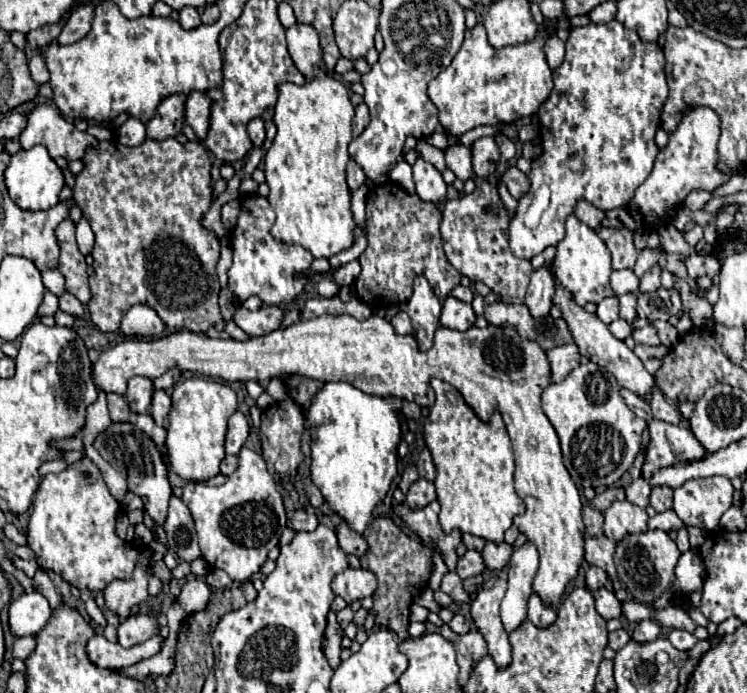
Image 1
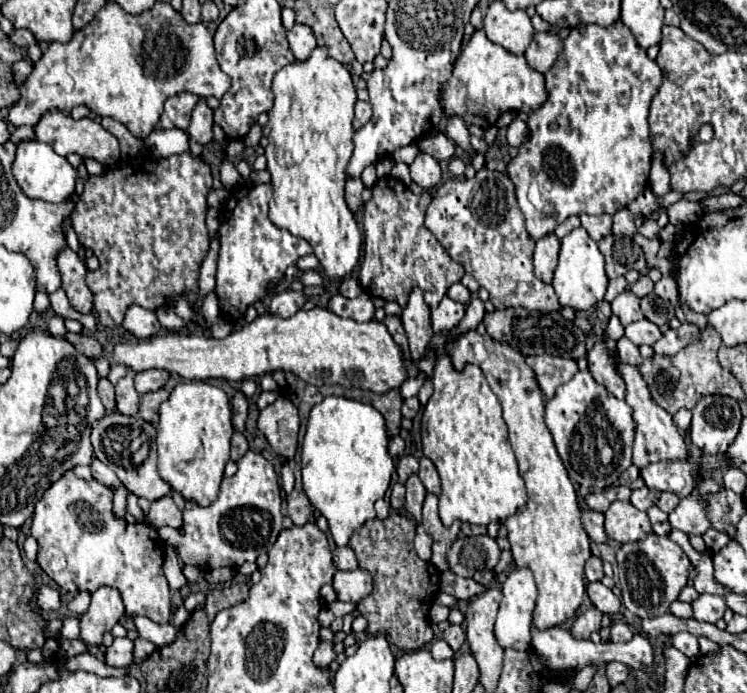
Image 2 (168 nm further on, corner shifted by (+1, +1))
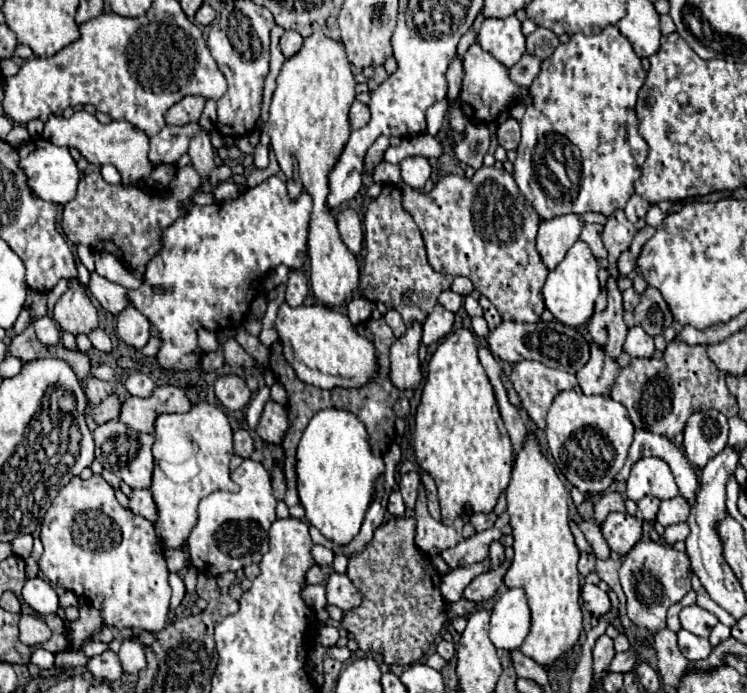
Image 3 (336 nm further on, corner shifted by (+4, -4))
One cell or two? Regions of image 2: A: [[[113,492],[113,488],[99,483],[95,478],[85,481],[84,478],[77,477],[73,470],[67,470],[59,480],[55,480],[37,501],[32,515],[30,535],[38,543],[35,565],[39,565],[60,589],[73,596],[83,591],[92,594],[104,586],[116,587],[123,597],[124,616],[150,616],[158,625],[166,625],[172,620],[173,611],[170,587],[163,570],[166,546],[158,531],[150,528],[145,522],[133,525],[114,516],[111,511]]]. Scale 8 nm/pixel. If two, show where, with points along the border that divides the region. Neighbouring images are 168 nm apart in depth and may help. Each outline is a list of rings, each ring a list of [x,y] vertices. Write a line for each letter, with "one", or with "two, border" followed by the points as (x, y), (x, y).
A: one

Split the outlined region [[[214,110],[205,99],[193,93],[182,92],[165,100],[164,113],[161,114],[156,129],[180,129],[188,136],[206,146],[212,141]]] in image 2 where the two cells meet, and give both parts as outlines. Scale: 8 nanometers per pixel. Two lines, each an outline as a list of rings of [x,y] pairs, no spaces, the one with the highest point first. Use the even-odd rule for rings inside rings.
[[[182,92],[165,100],[164,113],[161,114],[156,129],[180,129],[187,132],[189,128],[191,114],[195,104],[199,101],[199,96],[193,93]]]
[[[199,98],[191,114],[187,133],[190,138],[206,146],[212,141],[212,128],[214,124],[214,110],[211,110],[205,99]]]

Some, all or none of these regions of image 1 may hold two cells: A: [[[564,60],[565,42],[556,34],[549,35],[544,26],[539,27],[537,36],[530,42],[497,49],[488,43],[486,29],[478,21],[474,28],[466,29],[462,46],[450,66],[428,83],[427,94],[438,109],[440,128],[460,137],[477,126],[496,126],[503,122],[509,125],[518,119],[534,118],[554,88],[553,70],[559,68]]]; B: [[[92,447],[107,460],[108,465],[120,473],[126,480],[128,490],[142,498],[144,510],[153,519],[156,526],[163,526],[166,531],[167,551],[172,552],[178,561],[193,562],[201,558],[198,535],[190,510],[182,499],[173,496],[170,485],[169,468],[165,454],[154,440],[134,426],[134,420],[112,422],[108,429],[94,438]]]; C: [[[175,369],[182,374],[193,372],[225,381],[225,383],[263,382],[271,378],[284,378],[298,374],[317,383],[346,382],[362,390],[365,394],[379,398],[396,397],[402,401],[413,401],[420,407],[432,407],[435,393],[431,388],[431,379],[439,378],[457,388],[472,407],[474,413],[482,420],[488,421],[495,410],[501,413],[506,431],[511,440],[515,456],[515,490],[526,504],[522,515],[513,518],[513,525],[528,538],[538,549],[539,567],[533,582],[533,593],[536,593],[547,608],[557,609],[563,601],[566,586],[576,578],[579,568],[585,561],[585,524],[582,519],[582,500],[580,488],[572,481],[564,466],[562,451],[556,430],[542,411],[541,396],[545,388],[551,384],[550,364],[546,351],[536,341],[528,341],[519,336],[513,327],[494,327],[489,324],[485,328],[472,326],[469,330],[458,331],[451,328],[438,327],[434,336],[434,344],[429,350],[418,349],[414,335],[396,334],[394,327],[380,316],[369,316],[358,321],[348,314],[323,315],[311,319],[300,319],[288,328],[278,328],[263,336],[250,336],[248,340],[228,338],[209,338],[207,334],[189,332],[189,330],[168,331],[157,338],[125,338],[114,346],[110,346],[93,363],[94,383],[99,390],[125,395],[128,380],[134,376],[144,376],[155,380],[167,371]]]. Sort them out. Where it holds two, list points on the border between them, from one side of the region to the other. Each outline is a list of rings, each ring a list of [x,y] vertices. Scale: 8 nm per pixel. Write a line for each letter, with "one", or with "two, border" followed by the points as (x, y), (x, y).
A: two, border (549, 35), (543, 42), (542, 49), (545, 62), (552, 71)
B: two, border (172, 495), (168, 500), (162, 525)
C: one

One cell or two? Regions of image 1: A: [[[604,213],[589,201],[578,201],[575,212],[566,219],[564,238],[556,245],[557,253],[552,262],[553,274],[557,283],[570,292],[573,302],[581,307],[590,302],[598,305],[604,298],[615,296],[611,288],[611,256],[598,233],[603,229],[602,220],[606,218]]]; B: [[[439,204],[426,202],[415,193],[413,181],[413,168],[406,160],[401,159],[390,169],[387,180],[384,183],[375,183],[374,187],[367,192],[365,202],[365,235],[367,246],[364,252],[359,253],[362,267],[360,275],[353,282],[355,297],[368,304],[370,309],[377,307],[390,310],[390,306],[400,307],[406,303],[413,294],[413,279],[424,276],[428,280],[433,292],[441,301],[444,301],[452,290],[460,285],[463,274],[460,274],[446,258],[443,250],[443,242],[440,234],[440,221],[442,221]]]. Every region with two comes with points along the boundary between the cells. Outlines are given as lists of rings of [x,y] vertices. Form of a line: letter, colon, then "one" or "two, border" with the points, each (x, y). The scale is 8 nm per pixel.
A: two, border (573, 212), (579, 219), (597, 232)
B: two, border (388, 178), (399, 183), (409, 193), (415, 193)

